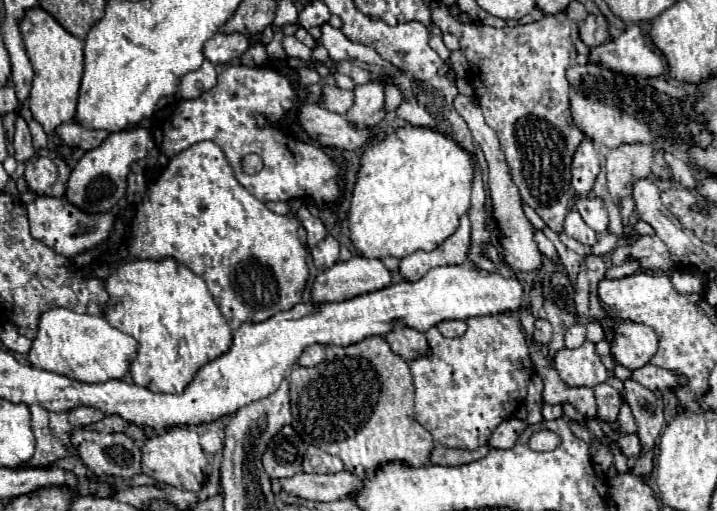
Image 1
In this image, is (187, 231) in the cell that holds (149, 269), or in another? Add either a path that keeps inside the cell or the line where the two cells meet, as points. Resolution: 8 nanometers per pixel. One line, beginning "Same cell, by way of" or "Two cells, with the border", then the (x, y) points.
Two cells, with the border (127, 258), (163, 260), (164, 258), (172, 257), (176, 262), (188, 266), (194, 274), (204, 279), (220, 312)

